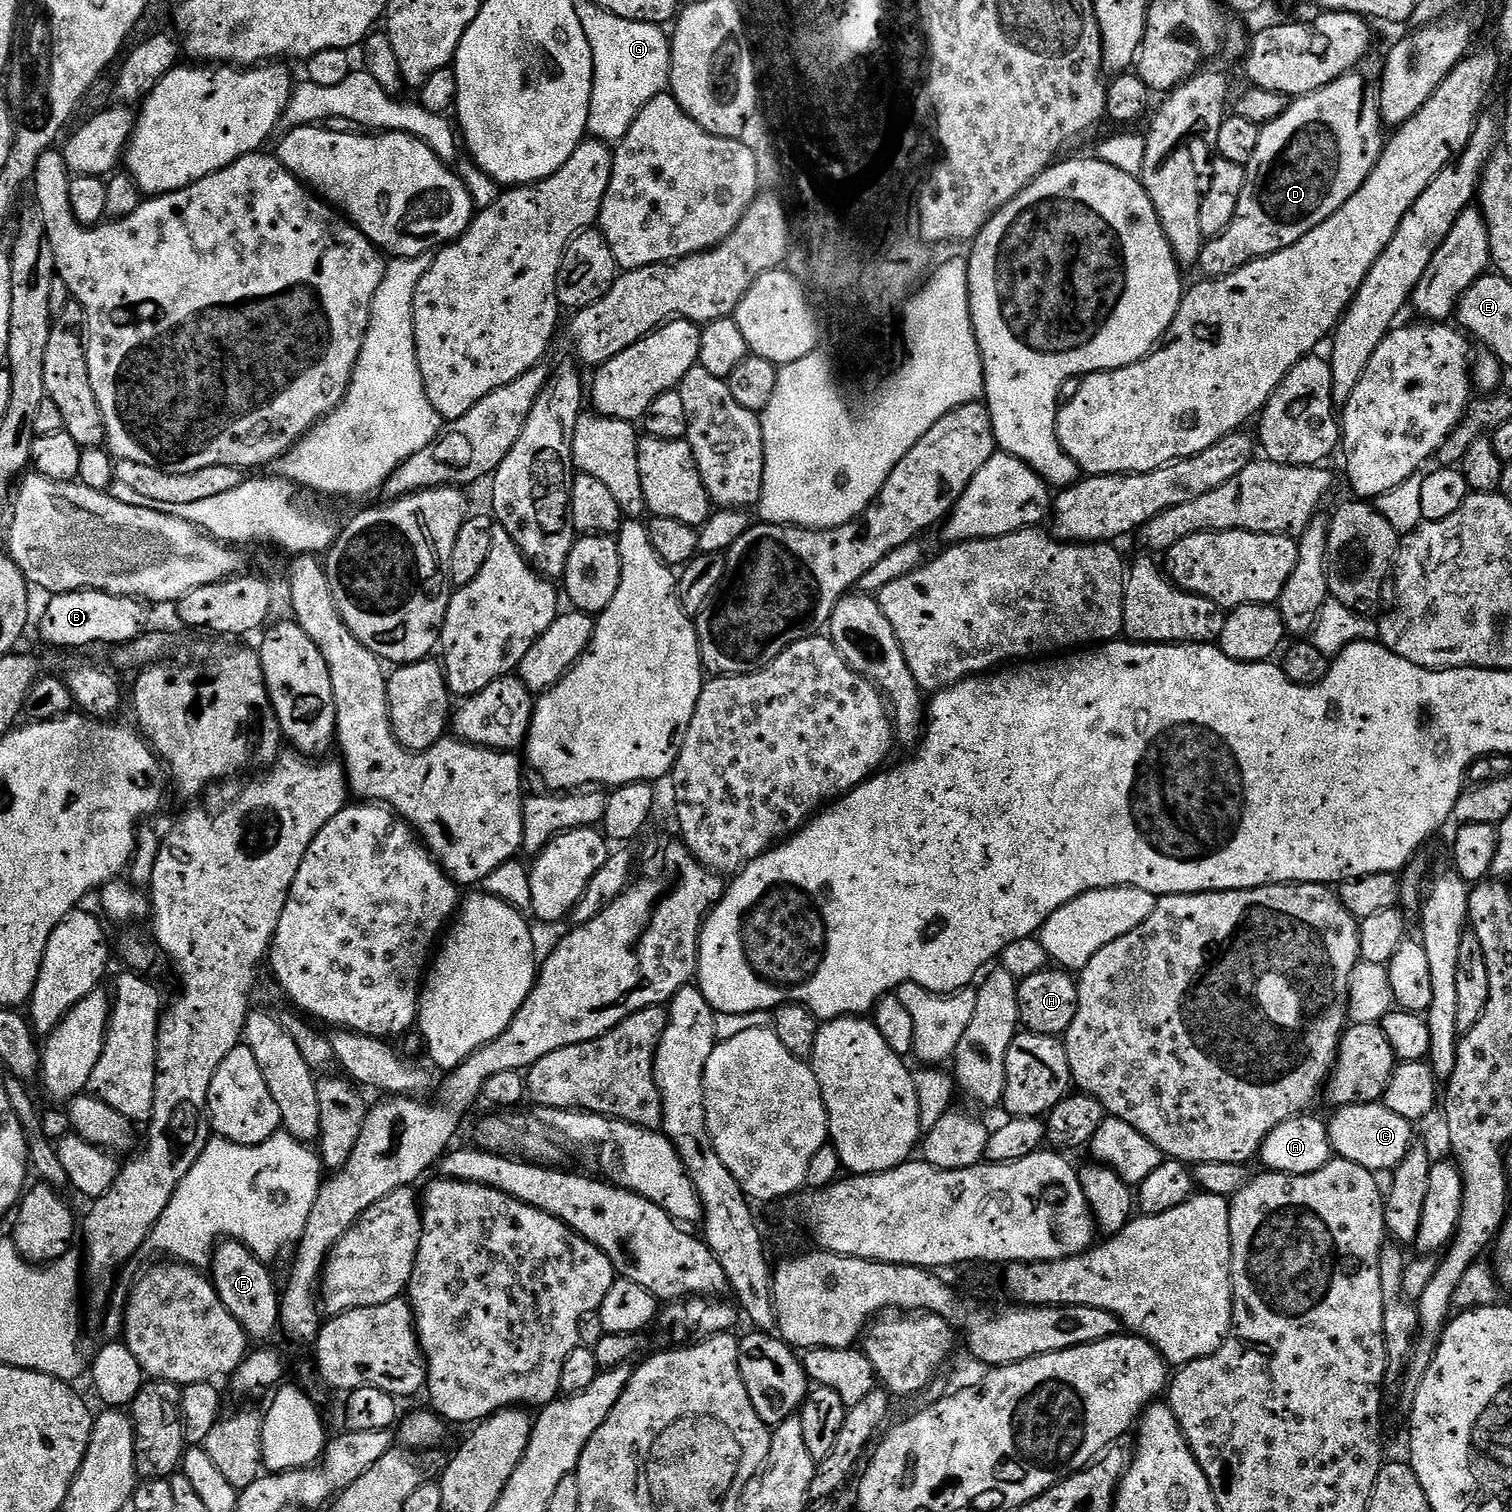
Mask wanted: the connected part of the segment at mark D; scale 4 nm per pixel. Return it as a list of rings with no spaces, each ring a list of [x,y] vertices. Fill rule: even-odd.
[[[1360,70],[1348,72],[1344,76],[1339,76],[1334,82],[1327,84],[1325,88],[1320,88],[1317,92],[1311,92],[1309,96],[1293,99],[1289,103],[1288,109],[1281,116],[1274,118],[1269,124],[1261,127],[1258,150],[1254,150],[1254,158],[1250,158],[1250,162],[1246,165],[1246,182],[1242,190],[1242,198],[1238,198],[1238,210],[1234,214],[1228,229],[1221,236],[1211,237],[1201,250],[1198,268],[1204,271],[1203,275],[1205,277],[1228,276],[1242,266],[1249,264],[1251,260],[1256,260],[1259,256],[1269,256],[1278,250],[1294,246],[1306,234],[1310,234],[1310,230],[1314,230],[1322,222],[1326,222],[1326,218],[1330,218],[1335,214],[1347,200],[1354,198],[1354,194],[1358,194],[1358,190],[1364,185],[1366,178],[1370,178],[1370,174],[1380,161],[1380,155],[1383,154],[1386,143],[1386,135],[1384,136],[1386,125],[1380,115],[1380,97],[1377,89],[1373,85],[1372,88],[1368,85],[1368,80],[1362,73],[1363,71]]]

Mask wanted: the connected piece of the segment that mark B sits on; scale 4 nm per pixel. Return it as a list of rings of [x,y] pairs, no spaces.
[[[89,588],[83,592],[62,592],[51,597],[40,616],[40,636],[48,644],[60,648],[88,648],[91,644],[130,644],[144,635],[148,624],[148,612],[145,601],[134,596],[115,596],[109,592],[99,592]]]

